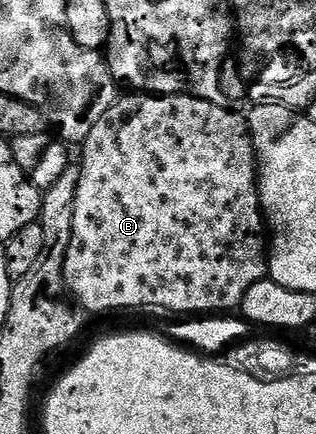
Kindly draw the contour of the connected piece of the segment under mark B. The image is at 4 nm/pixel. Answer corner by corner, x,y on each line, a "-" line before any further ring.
120,95
105,114
95,117
93,130
89,130
81,145
83,164
78,165
73,228
67,256
61,261
63,284
71,291
70,299
84,313
115,312
118,308
164,308
167,312
191,312
187,314
230,313
227,312
230,308
238,309
242,305
249,286
264,279
269,272
269,240
265,235
263,210
259,206
257,161
248,121
244,117
242,120
238,111
213,106
213,102
205,102
196,96
127,95
131,96

